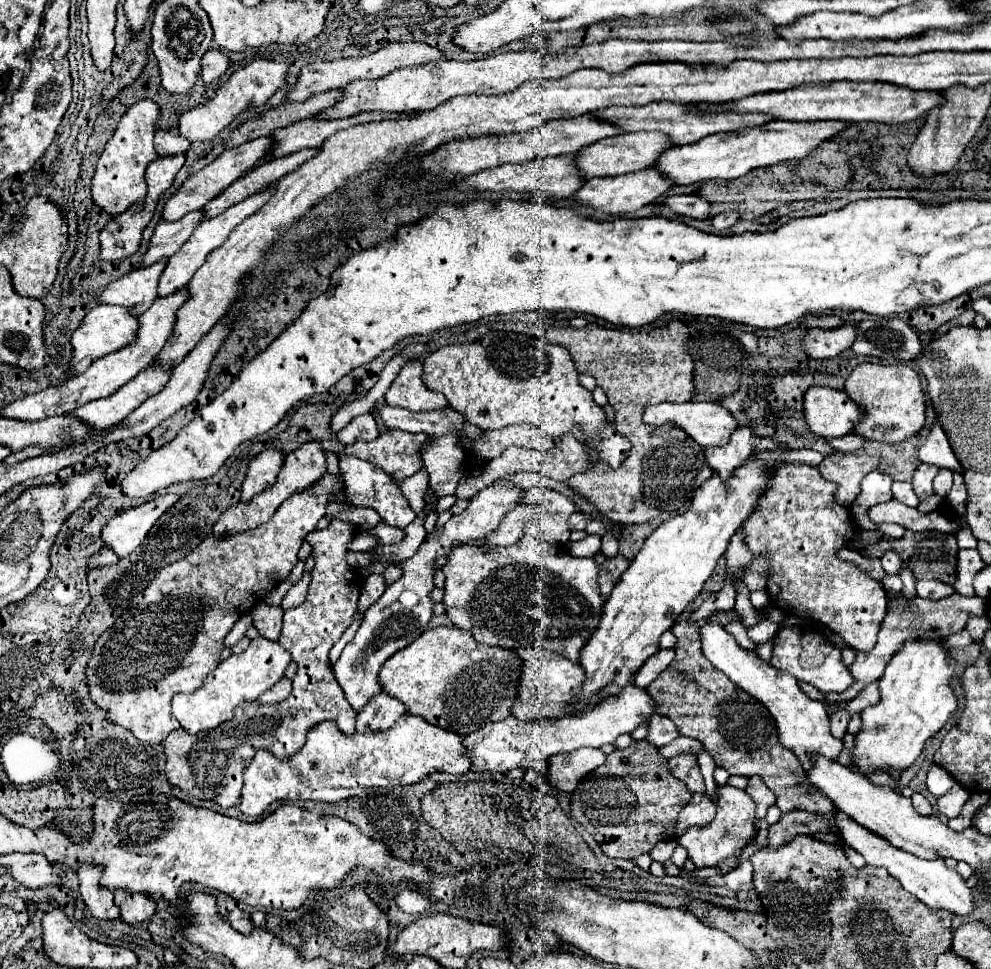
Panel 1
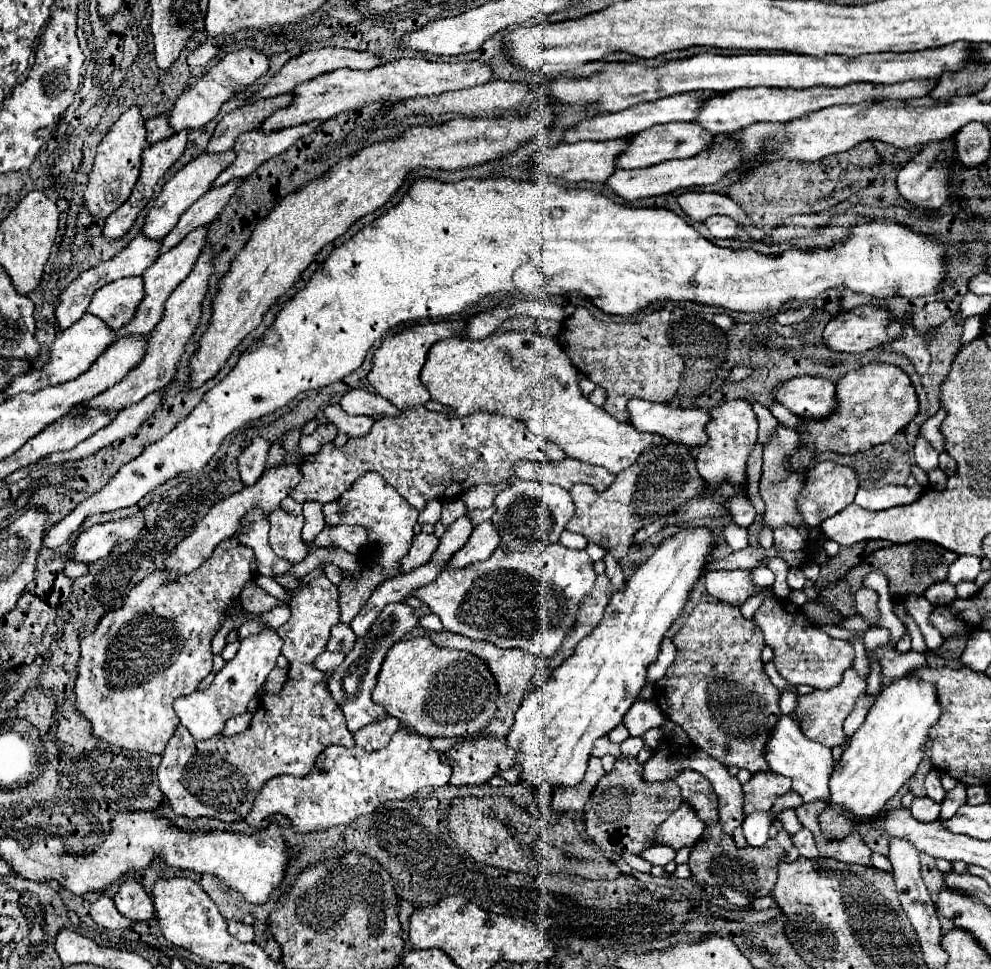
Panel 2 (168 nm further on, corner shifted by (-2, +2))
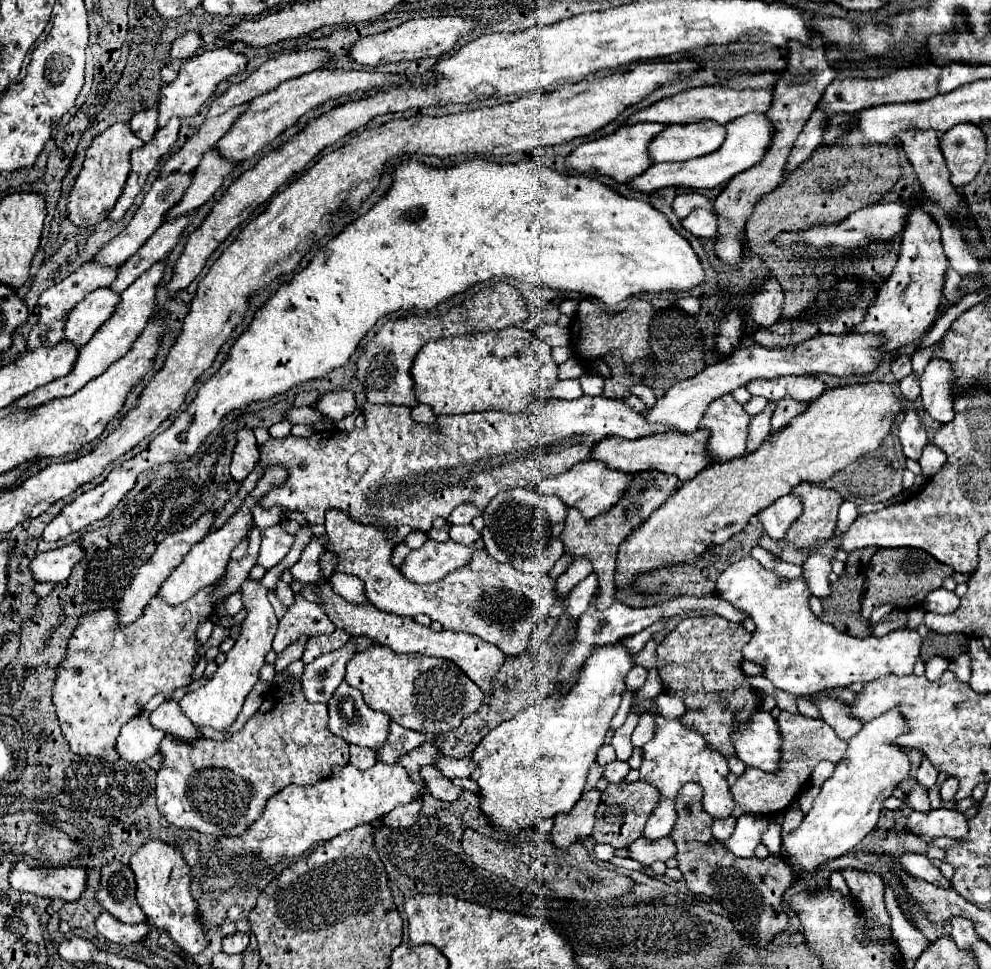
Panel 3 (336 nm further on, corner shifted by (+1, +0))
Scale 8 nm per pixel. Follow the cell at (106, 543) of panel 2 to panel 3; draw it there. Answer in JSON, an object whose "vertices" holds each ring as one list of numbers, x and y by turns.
{"vertices":[[71,542,67,546,49,550,49,552,41,552,33,562,31,562,31,570,37,582,63,582,69,578,73,566,83,560,85,550,79,542]]}

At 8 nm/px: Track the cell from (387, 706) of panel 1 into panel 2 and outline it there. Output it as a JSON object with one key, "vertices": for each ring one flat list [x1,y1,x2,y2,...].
{"vertices":[[390,716,382,722,376,722,374,726,366,726,366,730,358,730,358,734,354,734,354,742,366,752,376,752,390,742,392,734,398,730,398,724,400,722]]}

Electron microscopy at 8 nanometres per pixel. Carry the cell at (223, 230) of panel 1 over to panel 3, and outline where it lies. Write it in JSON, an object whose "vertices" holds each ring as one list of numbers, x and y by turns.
{"vertices":[[161,260,159,264,155,264,151,270,143,272,123,294,121,294,121,304,117,306,115,314,95,332,95,336,79,350,79,358,75,362,75,368,71,370,71,374,63,376,61,380,53,380,51,384,23,396,23,400,15,402,15,406,39,406,39,404,45,404,49,400,55,400,55,398,63,398,63,396,71,396,75,394,79,388,83,388,83,384,87,384,89,380,101,376,115,360,119,360,119,356,123,356,123,352,127,352,127,348,131,348,133,340,139,336,139,332,143,332,143,328,147,326,149,318,153,316,155,312,155,300,157,300,157,286,159,282,163,280,163,274,165,274,165,268,167,268,167,262]]}

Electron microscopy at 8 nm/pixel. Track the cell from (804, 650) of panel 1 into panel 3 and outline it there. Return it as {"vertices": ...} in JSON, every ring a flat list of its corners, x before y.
{"vertices":[[751,556,731,564,725,568,717,582,715,582,715,596,733,604,733,608,745,612,755,622,755,632,749,640,749,644,743,648,743,654,747,660,759,662,765,666,765,676,775,684,775,688,781,688,789,694,799,696,811,696,821,690,831,690,837,686,849,686,853,682,871,682,885,674,911,674,915,658,919,656,921,648,921,636,913,630,895,630,887,636,875,638,853,638,843,632,837,632,831,624,821,622,809,608,809,588,803,578,797,578,793,582,775,576,773,572,765,570,757,560]]}

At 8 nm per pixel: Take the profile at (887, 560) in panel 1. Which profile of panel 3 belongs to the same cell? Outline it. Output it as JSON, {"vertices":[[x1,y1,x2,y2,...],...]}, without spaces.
{"vertices":[[819,692,813,700,813,704,819,708,821,716,833,726,833,730,841,736,841,738,851,738,855,736,863,722,859,718,853,718,849,712,849,704,845,704,845,700,835,698,835,696,827,696,825,692]]}

